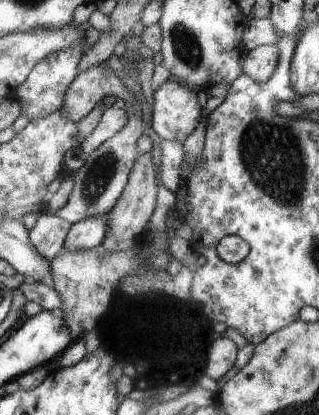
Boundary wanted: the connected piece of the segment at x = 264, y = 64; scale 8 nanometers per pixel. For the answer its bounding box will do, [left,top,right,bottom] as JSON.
[242,45,281,81]

